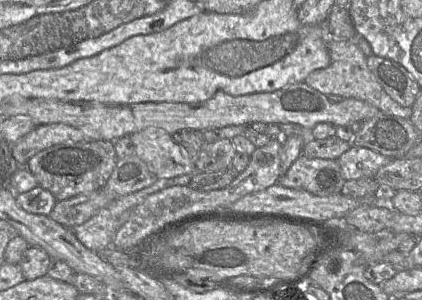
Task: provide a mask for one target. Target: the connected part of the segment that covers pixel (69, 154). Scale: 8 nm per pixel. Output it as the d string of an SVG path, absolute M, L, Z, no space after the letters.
M66 141L40 151L29 159L25 167L35 176L40 187L52 193L57 201L62 201L102 189L116 162L112 141Z

